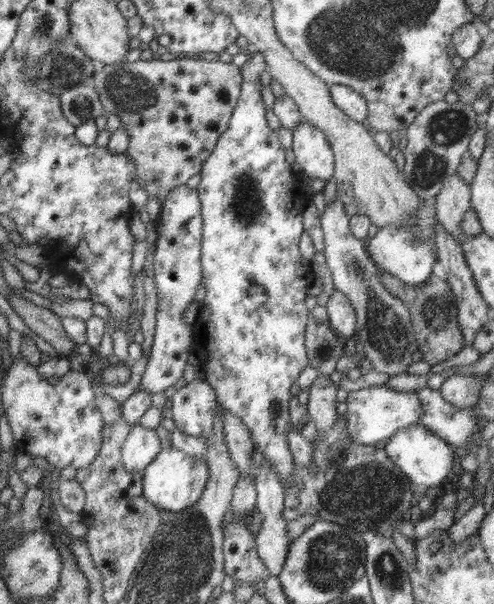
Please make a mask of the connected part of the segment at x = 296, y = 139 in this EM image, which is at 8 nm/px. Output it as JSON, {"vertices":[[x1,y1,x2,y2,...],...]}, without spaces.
{"vertices":[[302,119,299,127,292,131,289,142,302,175,311,175,325,182,334,176,335,156,322,131]]}

